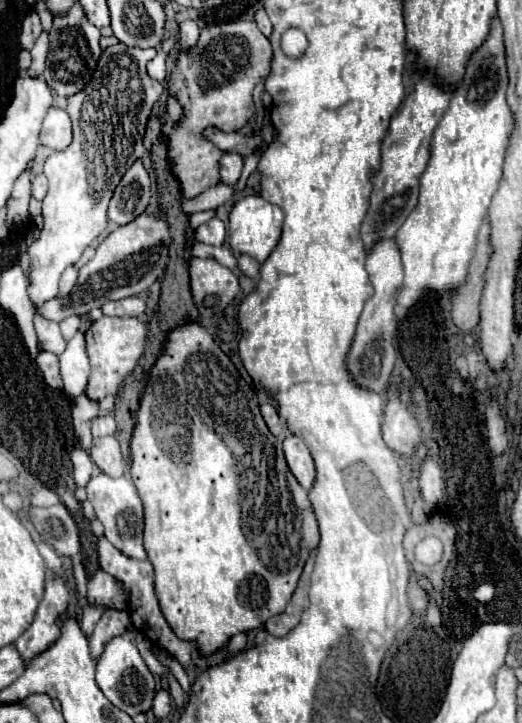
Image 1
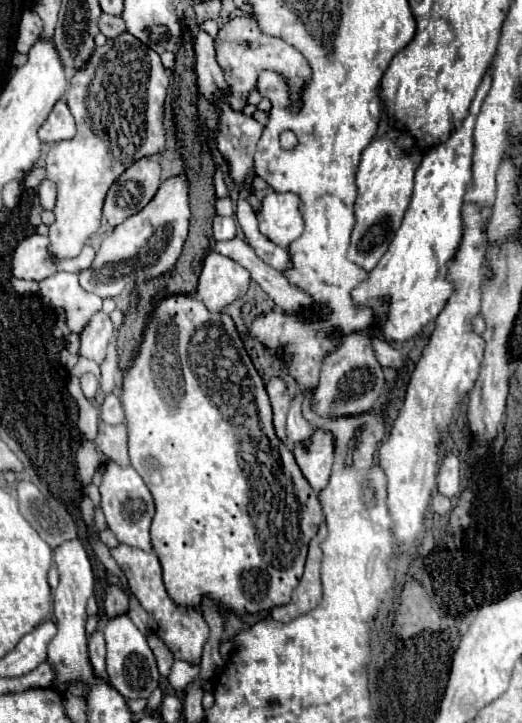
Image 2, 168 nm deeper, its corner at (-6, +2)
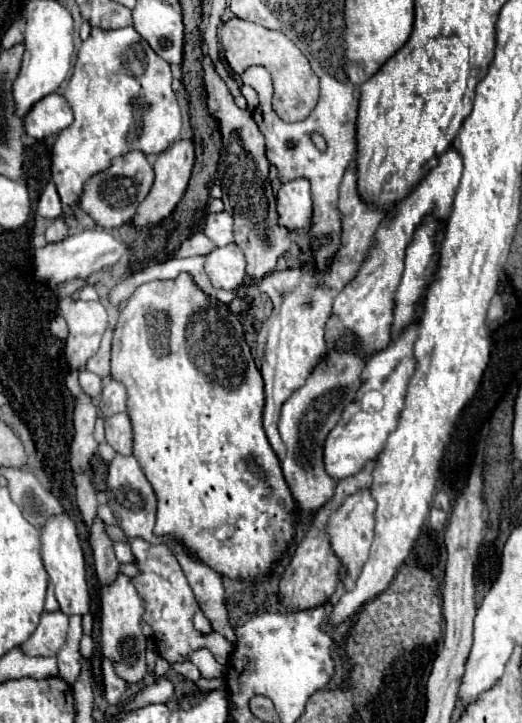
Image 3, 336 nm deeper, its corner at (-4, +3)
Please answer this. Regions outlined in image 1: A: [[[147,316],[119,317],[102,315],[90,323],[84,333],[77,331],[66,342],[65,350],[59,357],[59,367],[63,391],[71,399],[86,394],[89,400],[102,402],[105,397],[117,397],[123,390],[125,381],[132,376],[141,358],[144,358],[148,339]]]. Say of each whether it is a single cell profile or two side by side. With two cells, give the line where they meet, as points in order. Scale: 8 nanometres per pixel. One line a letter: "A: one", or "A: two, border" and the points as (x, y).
A: two, border (84, 333), (85, 351), (89, 360), (89, 375), (84, 393)

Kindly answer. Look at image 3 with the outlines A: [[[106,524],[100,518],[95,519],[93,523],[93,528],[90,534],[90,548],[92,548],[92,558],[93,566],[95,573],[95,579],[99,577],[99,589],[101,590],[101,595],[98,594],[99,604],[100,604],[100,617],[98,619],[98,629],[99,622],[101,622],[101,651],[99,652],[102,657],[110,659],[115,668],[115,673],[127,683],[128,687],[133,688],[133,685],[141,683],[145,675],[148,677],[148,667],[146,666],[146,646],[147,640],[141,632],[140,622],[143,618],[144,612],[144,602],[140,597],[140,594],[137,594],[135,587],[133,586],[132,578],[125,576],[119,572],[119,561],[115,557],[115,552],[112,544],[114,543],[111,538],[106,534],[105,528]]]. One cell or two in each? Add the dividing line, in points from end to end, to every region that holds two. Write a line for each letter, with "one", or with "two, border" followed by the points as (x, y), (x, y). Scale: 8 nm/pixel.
A: two, border (118, 571), (111, 582), (99, 587)

